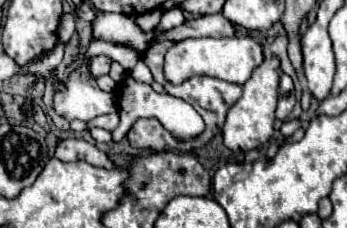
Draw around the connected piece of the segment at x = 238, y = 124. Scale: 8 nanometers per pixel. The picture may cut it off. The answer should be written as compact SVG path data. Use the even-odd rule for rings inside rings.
M265 57L263 65L257 67L251 79L243 85L243 97L229 109L227 121L223 125L223 141L231 151L251 151L269 143L273 135L275 107L277 107L277 87L279 87L279 61L275 57Z

